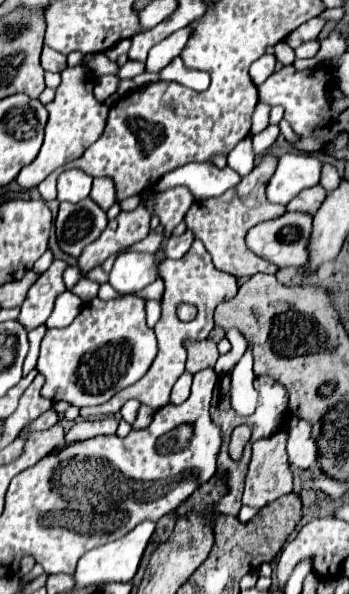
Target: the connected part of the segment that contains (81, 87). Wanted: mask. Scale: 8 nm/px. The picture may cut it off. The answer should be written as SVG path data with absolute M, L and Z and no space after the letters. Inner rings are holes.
M69 66L61 72L63 80L57 88L55 100L49 102L45 108L49 110L49 122L45 126L45 142L41 146L39 156L27 166L23 168L23 172L19 172L17 182L21 188L35 188L39 186L55 168L79 158L87 146L91 146L103 132L105 128L105 118L107 118L107 104L99 102L93 96L93 84L95 84L95 76L91 74L91 70L83 68L83 66Z

